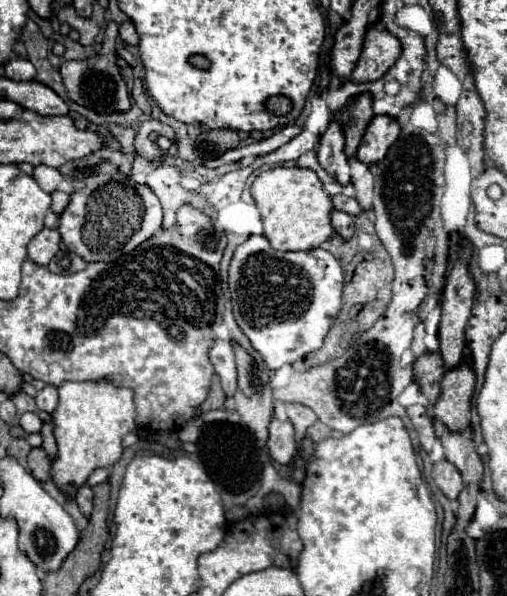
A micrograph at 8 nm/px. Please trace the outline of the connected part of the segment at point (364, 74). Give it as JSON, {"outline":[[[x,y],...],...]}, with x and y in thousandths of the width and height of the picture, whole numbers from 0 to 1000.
{"outline":[[[728,47],[716,70],[712,97],[692,124],[696,138],[748,134],[787,97],[791,74],[759,47]]]}

